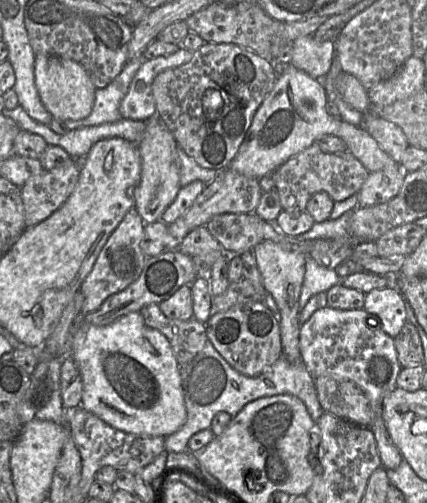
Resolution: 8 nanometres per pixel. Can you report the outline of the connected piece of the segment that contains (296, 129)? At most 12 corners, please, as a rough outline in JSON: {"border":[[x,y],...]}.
{"border":[[287,63],[229,168],[260,179],[335,135],[370,173],[400,165]]}

